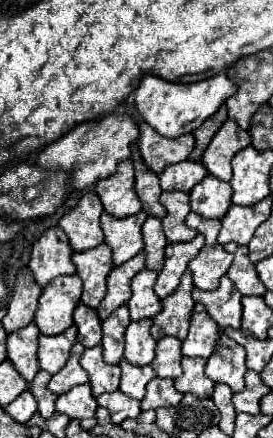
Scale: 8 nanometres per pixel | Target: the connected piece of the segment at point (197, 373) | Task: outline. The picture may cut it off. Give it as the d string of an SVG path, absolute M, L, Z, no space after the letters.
M183 357L181 365L183 365L183 375L175 379L175 389L183 395L191 393L199 399L211 397L215 383L209 377L205 377L203 371L205 361L201 357Z

